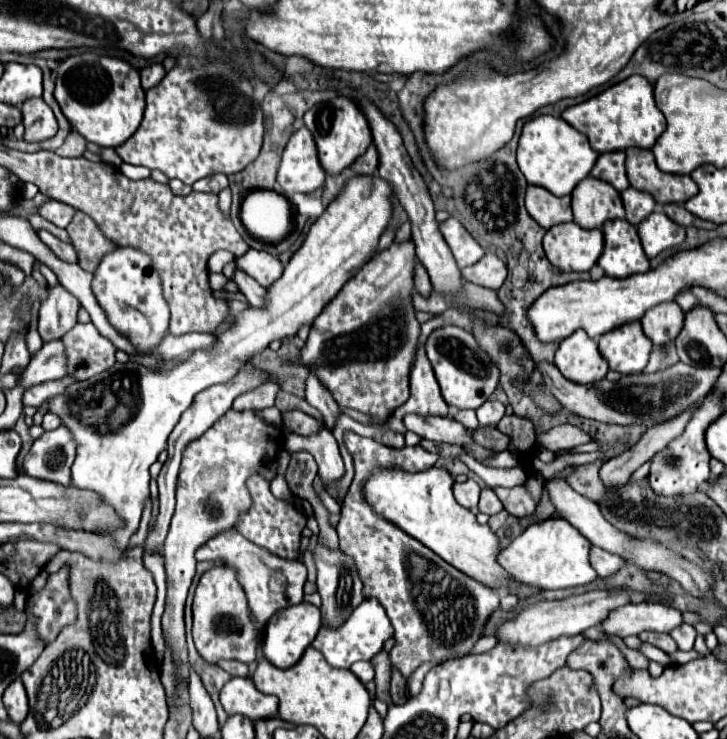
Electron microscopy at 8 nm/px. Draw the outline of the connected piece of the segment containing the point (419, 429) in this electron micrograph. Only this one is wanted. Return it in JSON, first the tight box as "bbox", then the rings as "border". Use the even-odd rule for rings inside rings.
{"bbox":[404,414,496,462],"border":[[[406,414],[404,424],[406,424],[408,430],[412,430],[412,432],[420,434],[422,438],[432,440],[436,444],[458,444],[458,446],[462,446],[478,462],[486,462],[496,454],[494,450],[488,450],[488,448],[476,444],[470,438],[468,430],[460,422],[456,422],[452,418],[410,416],[410,414]]]}

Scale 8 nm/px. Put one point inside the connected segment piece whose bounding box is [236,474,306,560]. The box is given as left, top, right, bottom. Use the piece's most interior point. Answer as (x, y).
(271, 523)

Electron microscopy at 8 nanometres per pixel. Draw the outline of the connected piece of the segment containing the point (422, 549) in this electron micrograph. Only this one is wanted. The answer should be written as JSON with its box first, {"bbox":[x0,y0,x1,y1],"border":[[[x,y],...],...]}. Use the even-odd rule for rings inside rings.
{"bbox":[336,432,498,680],"border":[[[344,432],[344,446],[354,460],[354,480],[346,492],[340,522],[336,526],[340,538],[340,552],[350,556],[362,580],[362,594],[376,598],[394,628],[394,648],[390,650],[392,666],[408,680],[424,662],[442,664],[450,658],[466,656],[482,638],[490,614],[498,608],[498,594],[462,572],[446,564],[430,548],[378,516],[364,498],[364,482],[378,468],[402,468],[406,472],[422,472],[432,468],[438,460],[420,444],[402,450],[388,448],[372,438]]]}

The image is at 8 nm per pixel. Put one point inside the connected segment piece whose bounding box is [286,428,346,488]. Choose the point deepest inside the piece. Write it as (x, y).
(323, 446)

